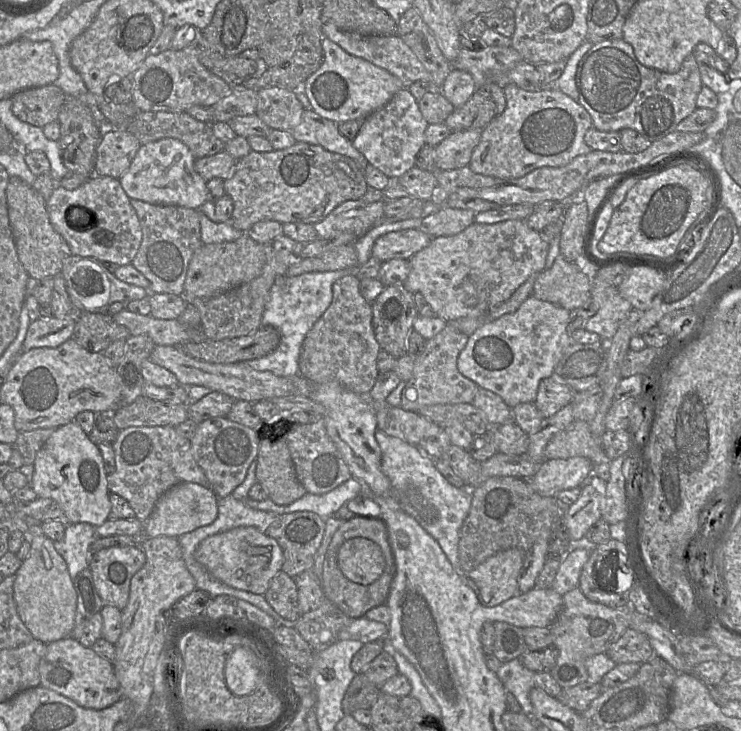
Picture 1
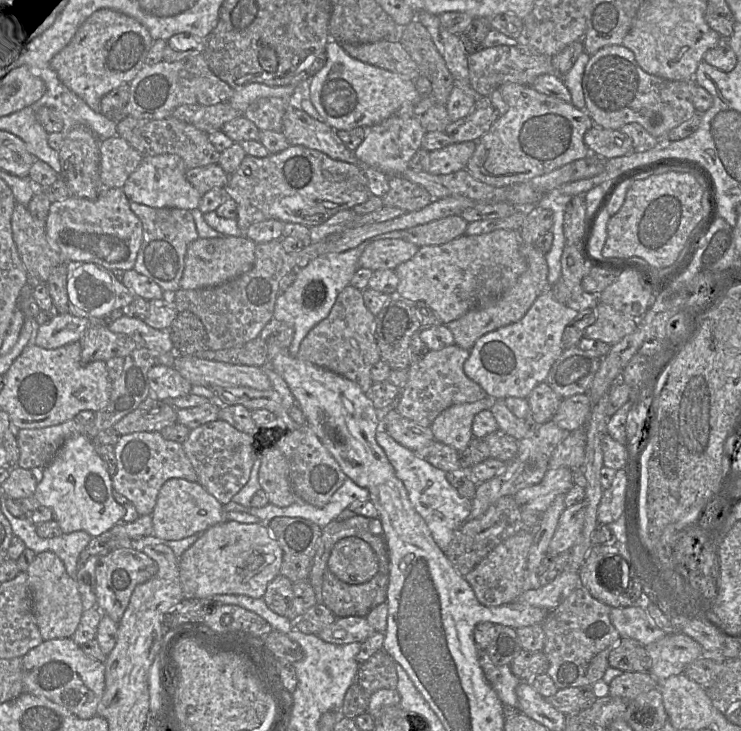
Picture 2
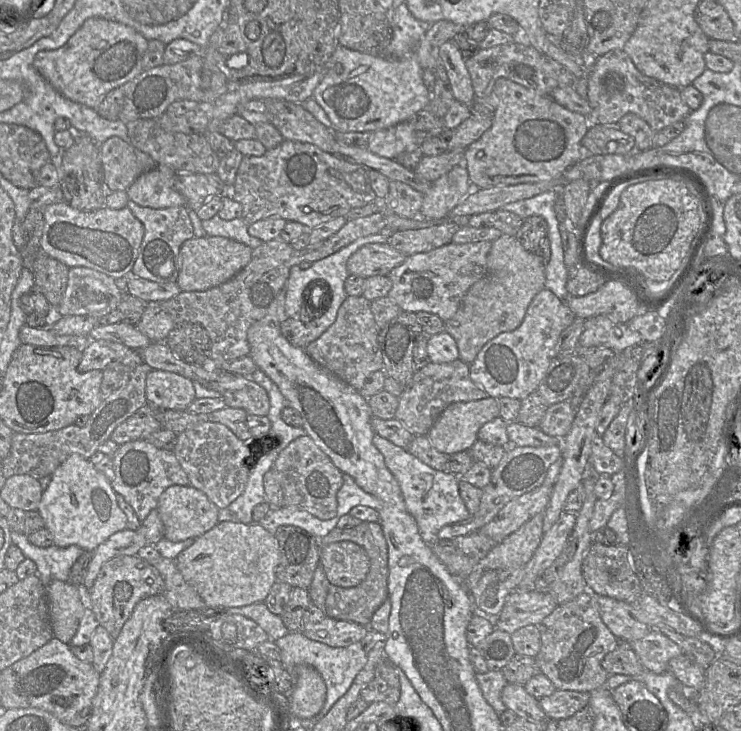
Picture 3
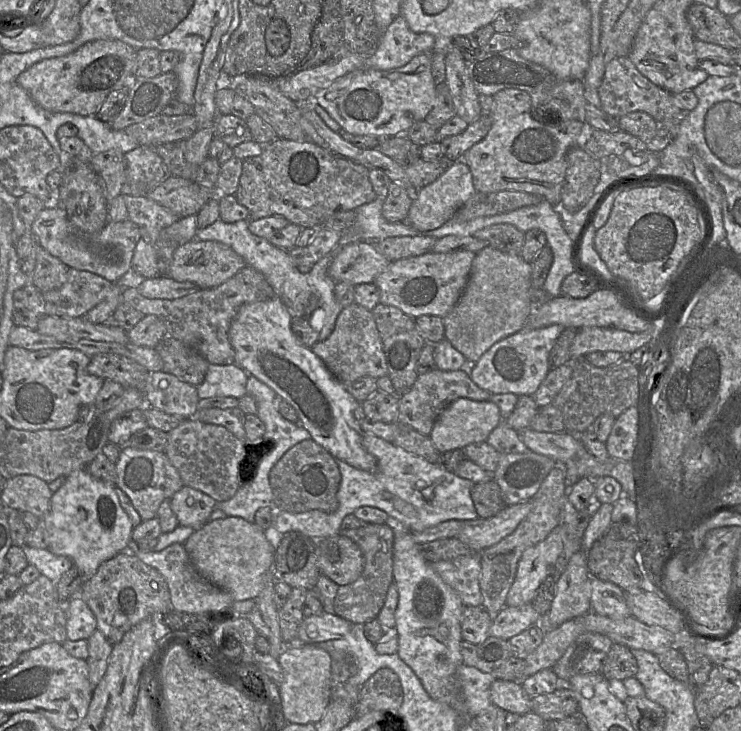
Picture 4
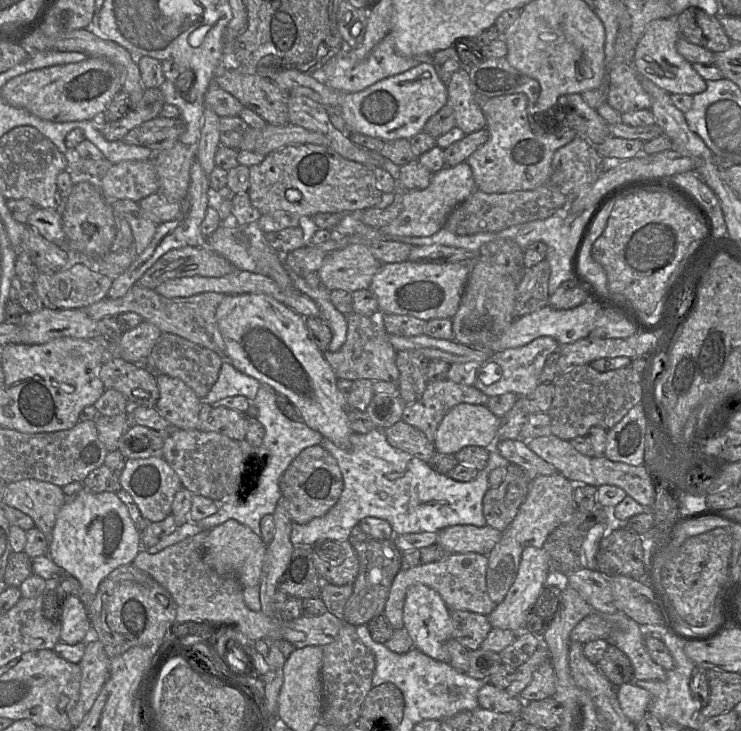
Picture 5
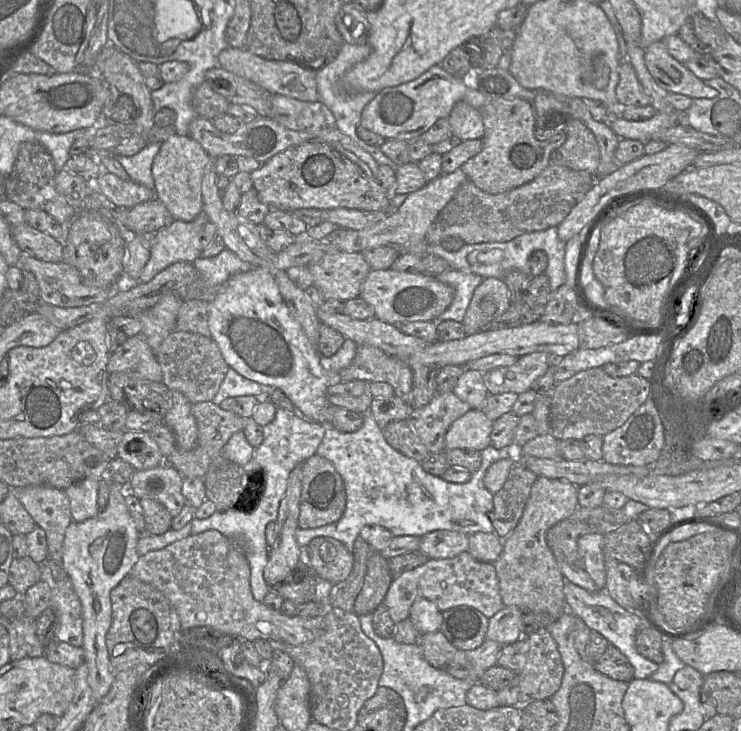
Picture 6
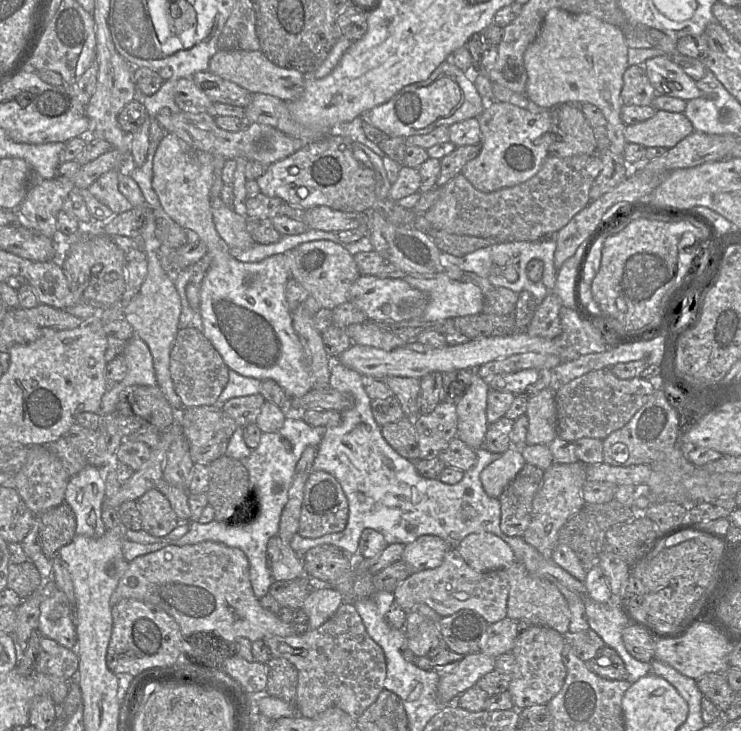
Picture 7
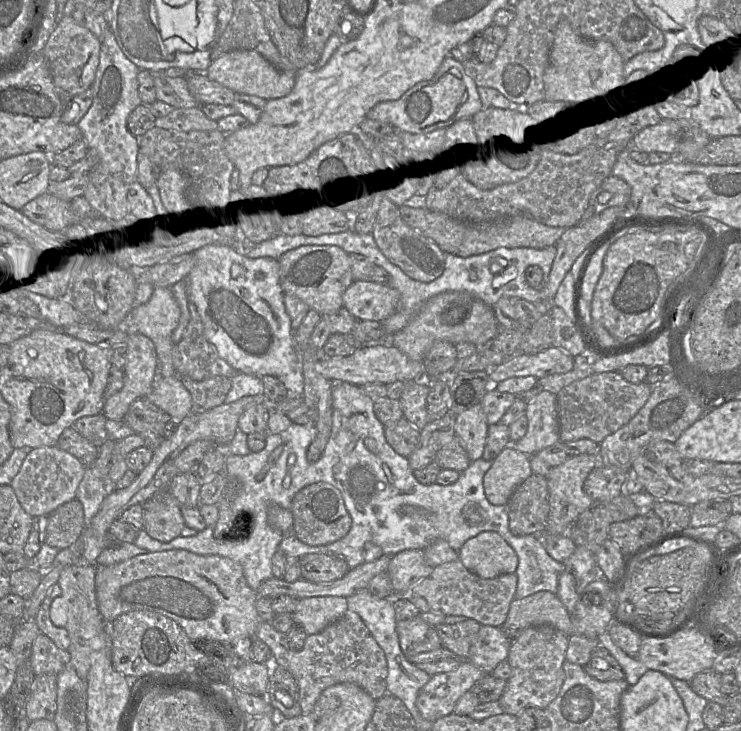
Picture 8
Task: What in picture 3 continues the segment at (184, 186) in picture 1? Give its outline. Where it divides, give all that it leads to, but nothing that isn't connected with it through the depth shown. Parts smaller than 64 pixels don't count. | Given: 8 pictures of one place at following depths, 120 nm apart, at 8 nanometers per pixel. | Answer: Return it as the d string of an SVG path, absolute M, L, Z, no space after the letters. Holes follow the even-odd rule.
M166 165L141 173L126 190L129 200L153 209L185 206L184 197L175 189L177 172Z

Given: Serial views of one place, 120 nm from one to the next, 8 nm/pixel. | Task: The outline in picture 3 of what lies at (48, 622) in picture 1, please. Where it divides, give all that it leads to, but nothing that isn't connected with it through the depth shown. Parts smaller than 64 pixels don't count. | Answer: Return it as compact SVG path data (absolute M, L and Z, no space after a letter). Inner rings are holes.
M53 580L45 590L53 636L70 645L85 610L79 588L70 582Z

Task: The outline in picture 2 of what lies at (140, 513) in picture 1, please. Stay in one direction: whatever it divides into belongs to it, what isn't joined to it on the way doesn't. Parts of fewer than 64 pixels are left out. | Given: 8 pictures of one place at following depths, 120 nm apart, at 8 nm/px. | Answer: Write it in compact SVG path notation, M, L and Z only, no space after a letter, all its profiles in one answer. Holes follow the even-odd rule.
M136 432L120 436L114 446L116 473L112 480L113 490L127 498L139 516L151 515L158 493L169 479L180 478L198 482L197 474L185 454L183 445L166 440L160 432Z

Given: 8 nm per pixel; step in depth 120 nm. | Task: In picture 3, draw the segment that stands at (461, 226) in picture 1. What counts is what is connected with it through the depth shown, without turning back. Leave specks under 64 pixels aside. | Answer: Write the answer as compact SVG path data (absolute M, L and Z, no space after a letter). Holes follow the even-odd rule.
M452 219L427 228L396 231L389 235L387 243L404 255L429 252L452 242L453 235L465 219Z

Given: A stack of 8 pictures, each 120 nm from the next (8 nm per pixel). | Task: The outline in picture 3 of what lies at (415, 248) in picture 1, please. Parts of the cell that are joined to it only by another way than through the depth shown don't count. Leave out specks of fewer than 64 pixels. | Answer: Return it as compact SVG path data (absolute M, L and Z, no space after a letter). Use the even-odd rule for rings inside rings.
M370 243L359 248L347 261L349 275L363 278L388 275L407 258L388 243Z

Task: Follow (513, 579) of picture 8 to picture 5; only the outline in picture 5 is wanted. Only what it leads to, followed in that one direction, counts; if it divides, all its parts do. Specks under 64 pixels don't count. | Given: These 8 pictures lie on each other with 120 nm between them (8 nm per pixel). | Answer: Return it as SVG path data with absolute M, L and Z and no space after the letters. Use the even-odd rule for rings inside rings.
M470 552L446 554L440 561L401 568L392 582L383 614L394 630L403 628L403 607L407 590L415 584L423 584L435 590L450 611L465 610L488 616L496 604L487 592L487 565L487 555Z

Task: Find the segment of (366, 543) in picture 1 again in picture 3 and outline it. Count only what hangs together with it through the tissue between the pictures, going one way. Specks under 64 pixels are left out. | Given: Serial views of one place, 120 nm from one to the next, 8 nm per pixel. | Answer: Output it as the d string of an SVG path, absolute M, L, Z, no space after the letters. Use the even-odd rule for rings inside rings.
M340 541L322 546L320 564L328 581L342 588L362 583L370 569L370 560L363 547L352 541Z

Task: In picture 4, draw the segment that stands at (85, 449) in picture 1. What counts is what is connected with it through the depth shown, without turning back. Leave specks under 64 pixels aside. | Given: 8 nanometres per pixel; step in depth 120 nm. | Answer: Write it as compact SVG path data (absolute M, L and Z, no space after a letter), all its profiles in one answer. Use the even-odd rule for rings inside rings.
M77 470L66 476L61 487L51 496L50 506L42 519L42 525L48 535L47 549L57 556L71 559L83 576L83 581L94 576L103 562L129 549L134 529L130 518L119 503L115 487L91 476L87 470Z

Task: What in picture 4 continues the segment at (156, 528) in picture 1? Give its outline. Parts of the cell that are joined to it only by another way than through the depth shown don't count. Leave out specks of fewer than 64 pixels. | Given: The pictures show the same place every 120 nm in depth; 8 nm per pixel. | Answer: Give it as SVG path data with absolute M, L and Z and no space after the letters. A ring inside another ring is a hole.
M184 486L170 498L170 507L175 514L179 526L200 529L218 502L207 494Z

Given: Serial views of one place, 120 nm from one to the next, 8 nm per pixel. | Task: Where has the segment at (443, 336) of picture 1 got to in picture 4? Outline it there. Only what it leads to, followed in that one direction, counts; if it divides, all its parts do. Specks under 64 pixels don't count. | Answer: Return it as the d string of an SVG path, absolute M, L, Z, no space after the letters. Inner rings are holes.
M436 368L427 373L419 374L413 386L405 393L398 395L397 422L429 436L440 413L455 400L468 398L475 401L485 401L489 400L491 395L471 380L468 369L444 371Z

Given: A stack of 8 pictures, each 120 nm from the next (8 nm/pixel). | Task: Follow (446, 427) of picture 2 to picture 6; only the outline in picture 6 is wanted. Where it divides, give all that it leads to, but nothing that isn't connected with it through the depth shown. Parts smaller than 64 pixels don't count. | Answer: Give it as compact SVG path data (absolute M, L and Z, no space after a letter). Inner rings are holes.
M470 409L455 420L445 435L445 450L482 451L491 445L493 422L482 409Z

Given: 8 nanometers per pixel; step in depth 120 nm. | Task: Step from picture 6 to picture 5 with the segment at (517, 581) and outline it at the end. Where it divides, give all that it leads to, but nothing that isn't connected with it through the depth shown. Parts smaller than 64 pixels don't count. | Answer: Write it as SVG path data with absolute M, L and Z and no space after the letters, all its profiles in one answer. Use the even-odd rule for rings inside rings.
M558 472L531 479L527 496L517 515L487 555L486 587L490 599L496 605L504 600L516 579L523 550L527 547L542 548L549 534L573 515L574 486Z

